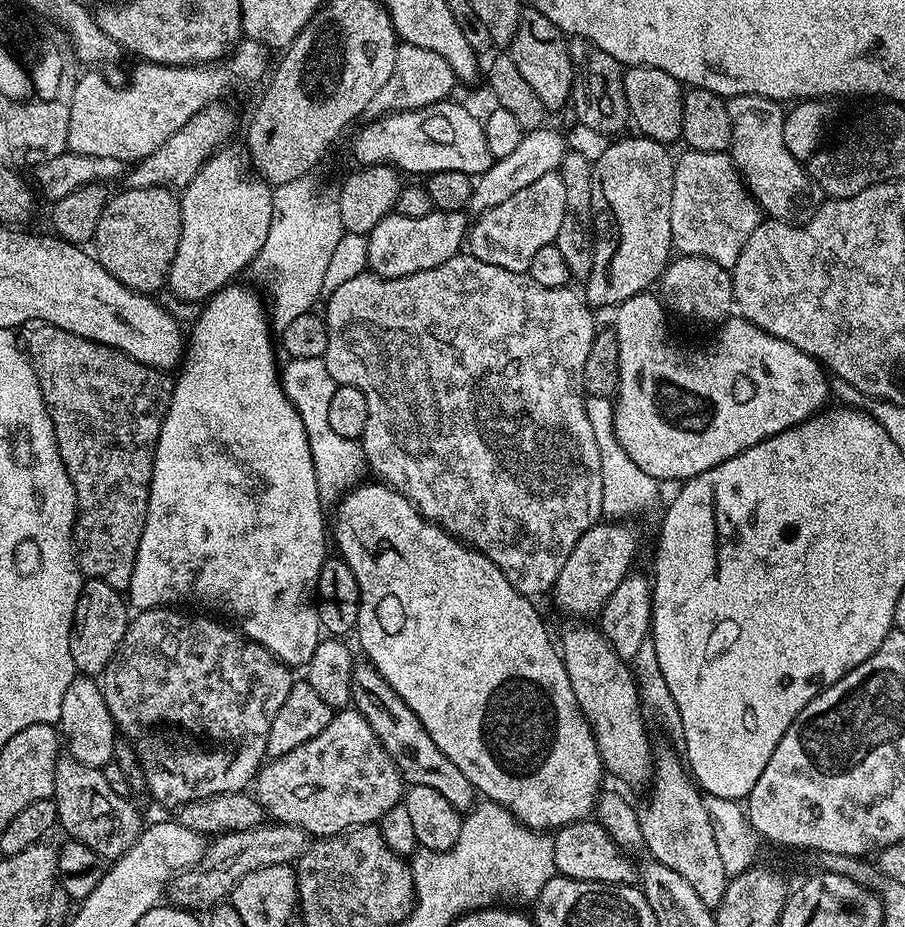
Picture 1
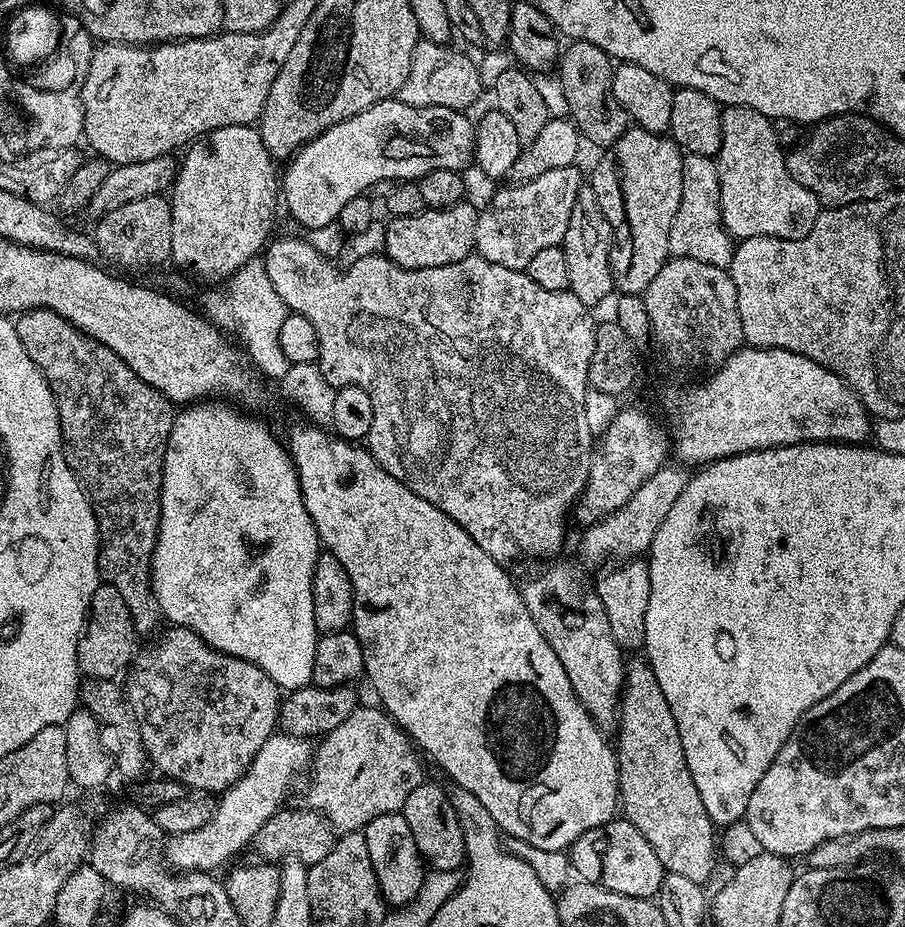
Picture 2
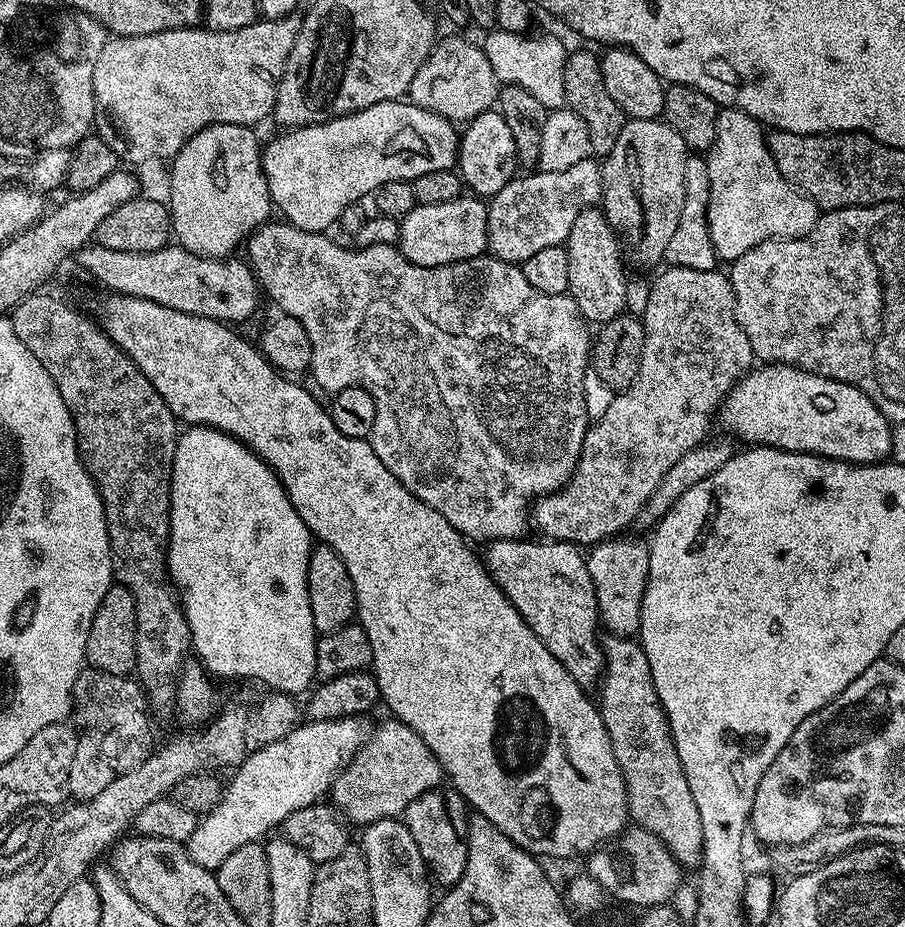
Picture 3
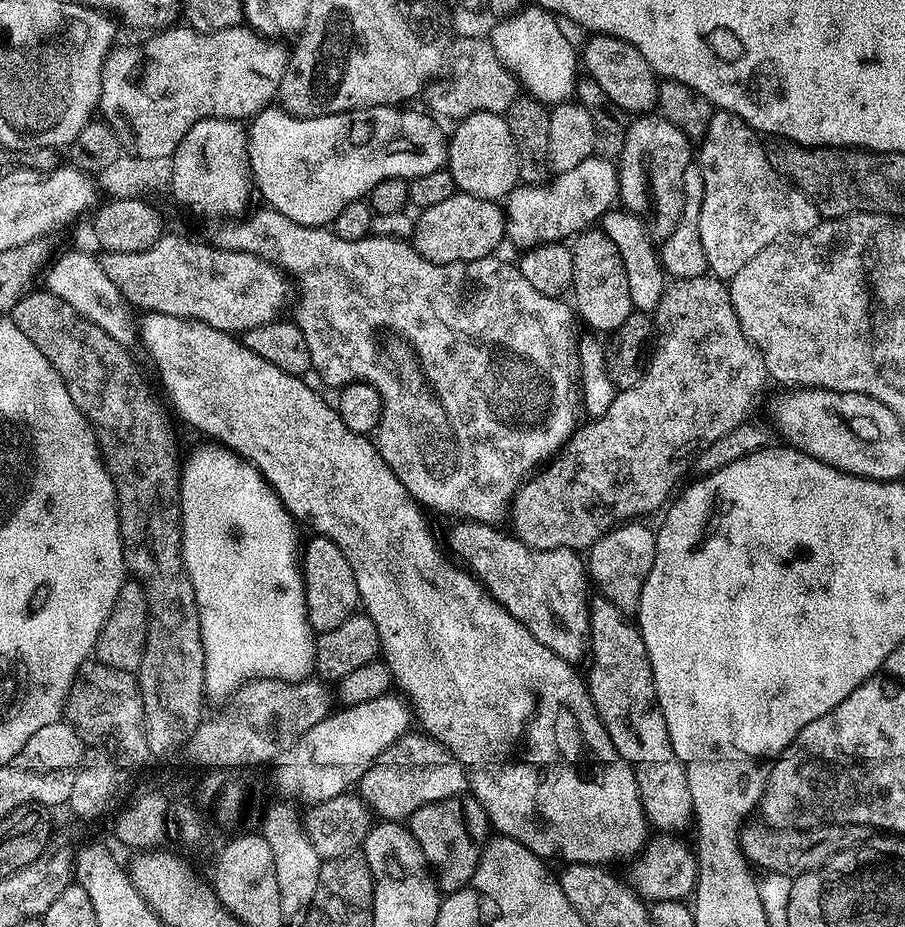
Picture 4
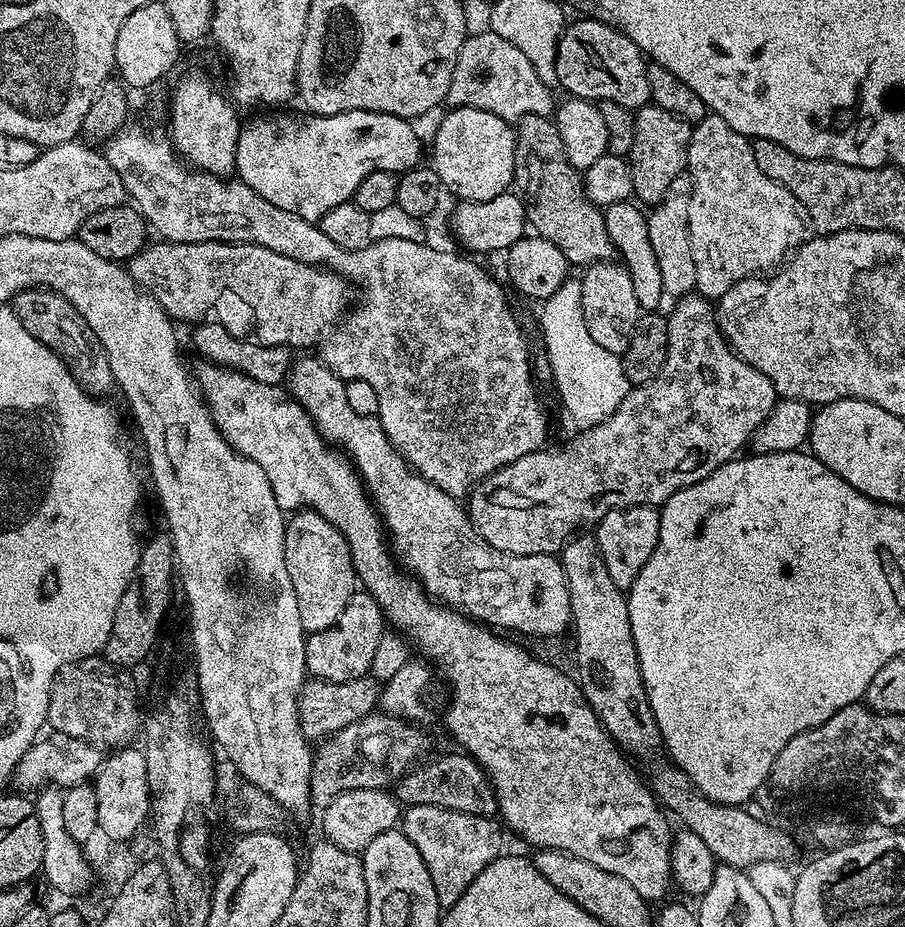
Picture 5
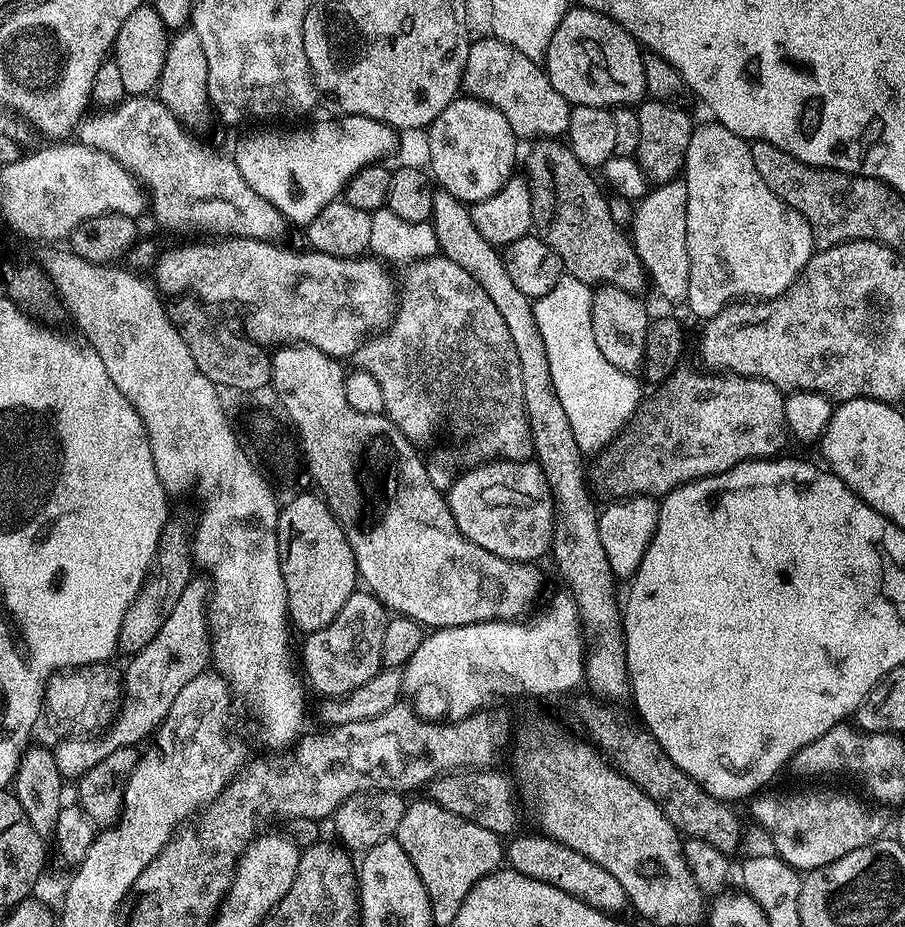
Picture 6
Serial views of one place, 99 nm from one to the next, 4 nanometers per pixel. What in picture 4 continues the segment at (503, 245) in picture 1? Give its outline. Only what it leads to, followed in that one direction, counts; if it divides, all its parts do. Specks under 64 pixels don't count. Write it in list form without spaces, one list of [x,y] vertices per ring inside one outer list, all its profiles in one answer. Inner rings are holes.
[[[595,154],[578,162],[574,170],[559,173],[555,179],[545,186],[517,186],[506,198],[504,230],[507,239],[513,240],[520,250],[564,242],[591,229],[617,203],[620,194],[617,165]]]

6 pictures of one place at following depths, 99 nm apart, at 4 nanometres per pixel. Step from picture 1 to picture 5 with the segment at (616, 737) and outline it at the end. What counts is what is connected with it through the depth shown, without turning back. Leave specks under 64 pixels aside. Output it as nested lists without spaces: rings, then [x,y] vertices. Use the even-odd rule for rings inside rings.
[[[312,354],[301,355],[304,357],[301,360],[299,357],[289,368],[286,391],[304,407],[321,438],[329,445],[342,450],[344,455],[351,459],[353,468],[363,480],[369,497],[382,517],[391,551],[429,597],[463,612],[481,625],[491,626],[496,630],[509,628],[510,631],[521,632],[524,636],[560,636],[563,632],[567,633],[572,622],[570,590],[566,586],[566,574],[559,559],[556,556],[506,554],[484,543],[470,522],[467,507],[457,497],[446,494],[446,490],[438,490],[438,486],[426,482],[426,478],[413,472],[402,458],[402,454],[398,454],[398,450],[394,450],[394,446],[388,441],[379,415],[354,414],[350,401],[346,398],[345,381],[330,371],[315,355],[308,355]]]

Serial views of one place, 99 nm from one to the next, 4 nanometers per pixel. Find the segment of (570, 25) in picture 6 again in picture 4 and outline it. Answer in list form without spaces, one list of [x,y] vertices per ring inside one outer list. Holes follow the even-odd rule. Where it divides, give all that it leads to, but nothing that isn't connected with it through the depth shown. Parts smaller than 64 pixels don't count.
[[[592,34],[587,37],[589,40],[582,48],[582,68],[622,110],[629,114],[648,114],[656,108],[658,98],[658,77],[652,68],[642,58],[642,54],[634,45],[625,40],[619,40],[613,36],[601,36]]]

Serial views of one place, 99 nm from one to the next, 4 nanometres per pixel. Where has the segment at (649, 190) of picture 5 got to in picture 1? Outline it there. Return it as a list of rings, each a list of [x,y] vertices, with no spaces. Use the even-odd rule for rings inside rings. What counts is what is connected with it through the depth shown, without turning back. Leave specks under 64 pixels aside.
[[[628,135],[613,139],[592,165],[595,244],[592,269],[583,281],[582,295],[596,310],[611,309],[624,300],[647,293],[651,289],[648,287],[659,281],[674,252],[670,234],[673,153],[649,136]]]

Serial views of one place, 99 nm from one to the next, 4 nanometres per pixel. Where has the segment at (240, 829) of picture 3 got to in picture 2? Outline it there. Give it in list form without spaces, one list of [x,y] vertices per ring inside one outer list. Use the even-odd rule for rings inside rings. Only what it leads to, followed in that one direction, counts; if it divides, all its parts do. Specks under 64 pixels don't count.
[[[275,732],[262,744],[247,770],[221,793],[211,818],[199,830],[169,837],[165,841],[165,861],[177,872],[211,872],[236,855],[282,807],[294,780],[311,767],[313,743],[303,736]]]

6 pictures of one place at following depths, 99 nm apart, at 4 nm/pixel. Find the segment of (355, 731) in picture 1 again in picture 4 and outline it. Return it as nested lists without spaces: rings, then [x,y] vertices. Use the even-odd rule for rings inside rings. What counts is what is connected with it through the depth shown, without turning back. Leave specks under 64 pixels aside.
[[[405,734],[393,742],[388,749],[377,757],[358,783],[358,795],[360,799],[372,809],[373,813],[381,821],[407,821],[408,817],[414,814],[414,810],[418,810],[430,802],[449,800],[455,796],[463,797],[469,791],[468,773],[453,758],[448,748],[442,747],[438,741],[432,739],[427,734],[419,734],[420,736],[412,735]]]

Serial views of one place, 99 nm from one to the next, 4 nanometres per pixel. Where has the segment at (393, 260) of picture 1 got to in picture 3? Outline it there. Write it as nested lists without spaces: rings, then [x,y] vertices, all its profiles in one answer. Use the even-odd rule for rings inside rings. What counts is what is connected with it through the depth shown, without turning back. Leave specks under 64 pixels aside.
[[[461,194],[454,202],[439,206],[417,204],[400,221],[400,253],[423,268],[453,264],[488,252],[488,205],[472,194]]]

